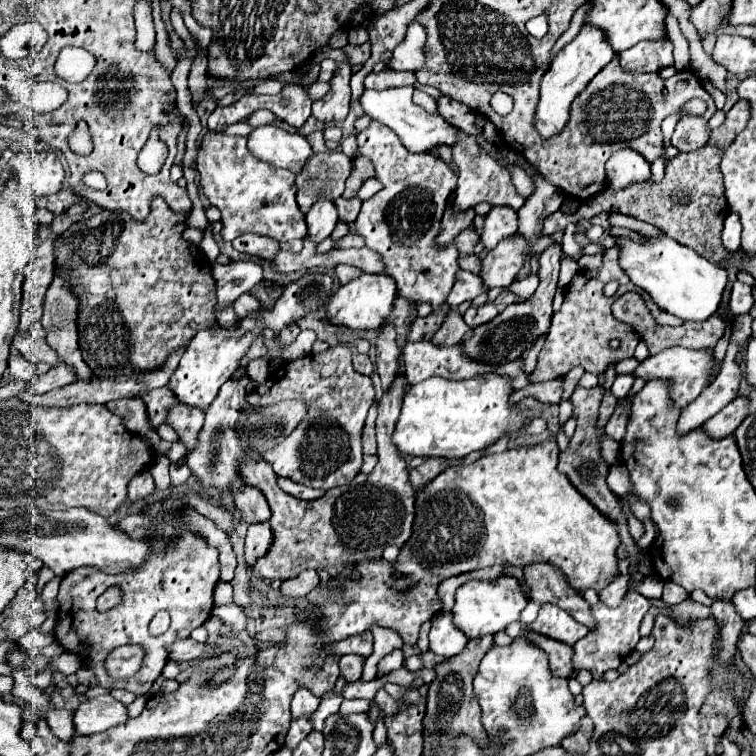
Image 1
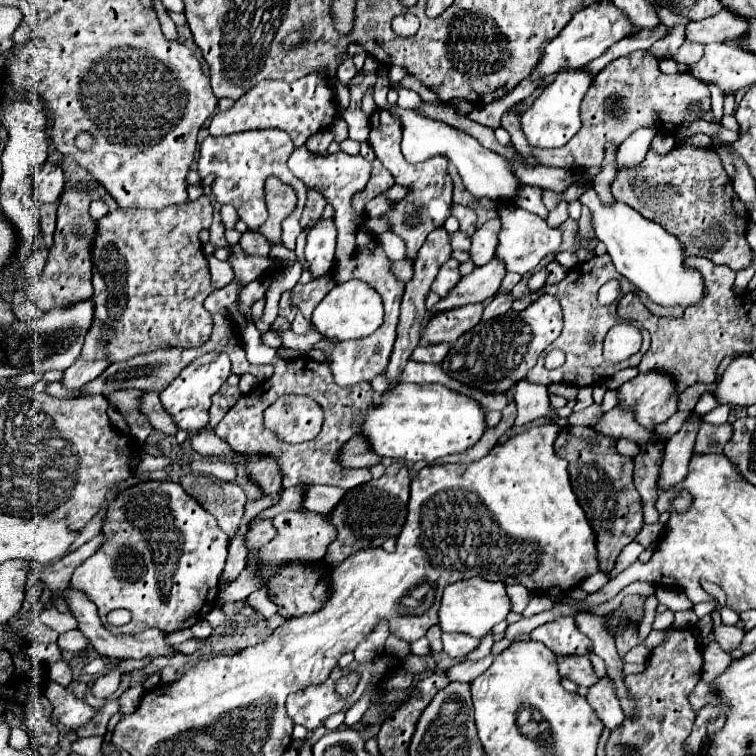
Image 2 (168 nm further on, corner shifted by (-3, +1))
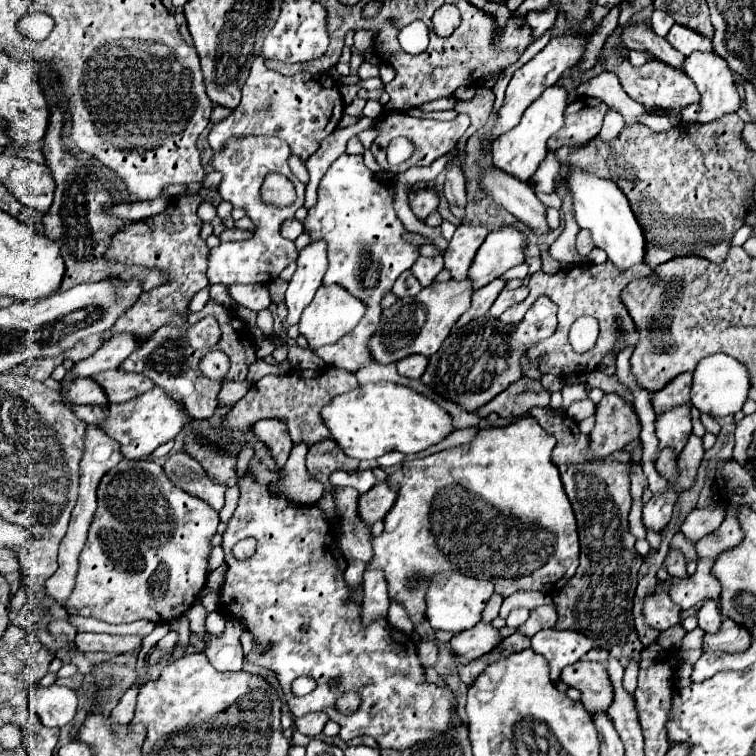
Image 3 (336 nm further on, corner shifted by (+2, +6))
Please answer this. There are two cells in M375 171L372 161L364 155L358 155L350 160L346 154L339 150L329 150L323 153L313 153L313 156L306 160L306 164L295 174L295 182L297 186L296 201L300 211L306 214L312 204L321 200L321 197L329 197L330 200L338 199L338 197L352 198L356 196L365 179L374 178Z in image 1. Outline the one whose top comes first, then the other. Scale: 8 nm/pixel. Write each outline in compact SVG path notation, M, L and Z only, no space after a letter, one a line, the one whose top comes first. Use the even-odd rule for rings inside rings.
M339 150L313 153L299 173L295 174L296 201L300 211L306 214L321 197L335 200L343 196L351 168L353 160Z
M358 155L358 157L353 159L353 168L351 168L350 176L345 181L343 197L352 198L356 196L364 180L374 178L374 175L372 161L364 155Z

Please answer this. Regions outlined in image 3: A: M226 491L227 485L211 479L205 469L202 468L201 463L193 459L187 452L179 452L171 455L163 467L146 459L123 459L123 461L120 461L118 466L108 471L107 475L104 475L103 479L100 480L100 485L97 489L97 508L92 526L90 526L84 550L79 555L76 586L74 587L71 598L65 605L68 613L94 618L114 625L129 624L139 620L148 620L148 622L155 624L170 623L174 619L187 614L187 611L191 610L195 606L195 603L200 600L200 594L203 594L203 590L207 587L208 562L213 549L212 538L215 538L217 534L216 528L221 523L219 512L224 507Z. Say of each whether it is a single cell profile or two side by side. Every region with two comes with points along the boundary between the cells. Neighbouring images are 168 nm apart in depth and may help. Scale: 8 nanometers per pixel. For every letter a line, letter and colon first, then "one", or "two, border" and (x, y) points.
A: two, border (163, 467), (164, 474), (176, 486), (203, 500), (218, 512)

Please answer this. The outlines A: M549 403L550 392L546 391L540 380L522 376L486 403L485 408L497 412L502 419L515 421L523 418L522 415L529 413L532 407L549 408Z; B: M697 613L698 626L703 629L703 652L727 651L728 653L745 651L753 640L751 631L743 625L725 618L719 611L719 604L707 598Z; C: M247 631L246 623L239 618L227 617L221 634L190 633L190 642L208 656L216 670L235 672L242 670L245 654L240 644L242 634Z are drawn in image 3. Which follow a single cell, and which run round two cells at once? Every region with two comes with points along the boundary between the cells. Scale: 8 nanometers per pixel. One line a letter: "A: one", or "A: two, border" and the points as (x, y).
A: one
B: two, border (724, 617), (718, 630), (705, 634)
C: one

